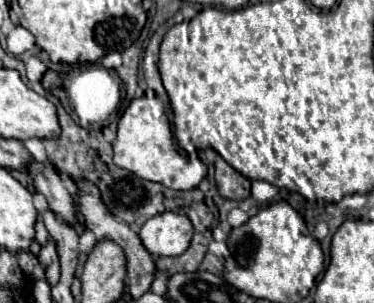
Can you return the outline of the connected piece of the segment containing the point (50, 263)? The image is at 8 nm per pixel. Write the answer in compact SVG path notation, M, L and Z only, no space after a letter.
M49 239L45 245L41 245L39 263L45 267L47 281L49 281L51 285L57 285L61 267L59 267L59 255L57 255L57 247L55 247L55 241L53 241L53 239Z

